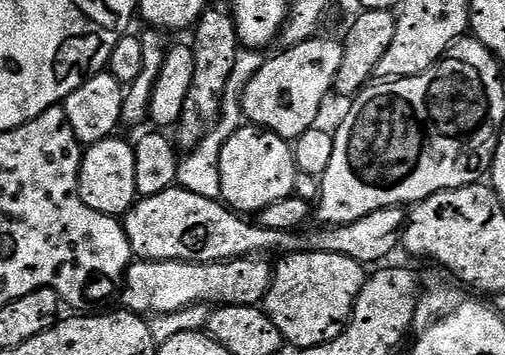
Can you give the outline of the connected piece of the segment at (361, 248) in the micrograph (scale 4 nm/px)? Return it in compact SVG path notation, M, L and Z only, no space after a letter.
M176 185L165 189L165 193L142 196L122 216L121 222L131 246L131 254L139 261L225 263L232 259L246 259L267 253L263 251L283 250L283 253L341 253L341 257L353 257L353 261L370 265L379 262L382 264L387 261L382 259L387 259L395 250L400 250L407 217L408 212L401 207L377 209L377 213L369 213L340 227L320 226L320 231L311 231L304 239L298 239L300 236L296 232L265 229L258 222L240 217L219 199L201 197Z

